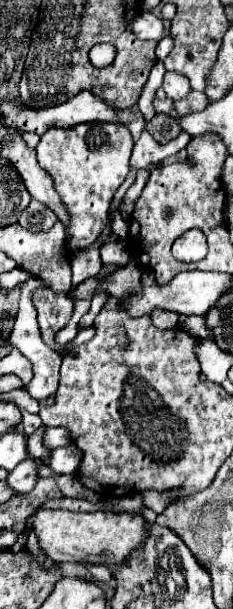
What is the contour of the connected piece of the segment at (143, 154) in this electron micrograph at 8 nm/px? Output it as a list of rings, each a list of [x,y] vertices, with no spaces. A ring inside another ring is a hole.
[[[143,131],[143,133],[141,133],[141,139],[139,139],[139,141],[135,143],[135,147],[133,147],[131,165],[133,165],[135,169],[141,169],[141,167],[149,167],[149,165],[153,165],[153,163],[159,163],[163,157],[175,155],[177,151],[185,149],[191,139],[193,139],[193,137],[183,131],[183,135],[179,135],[179,137],[173,139],[171,143],[161,145],[161,143],[157,143],[147,131]]]

